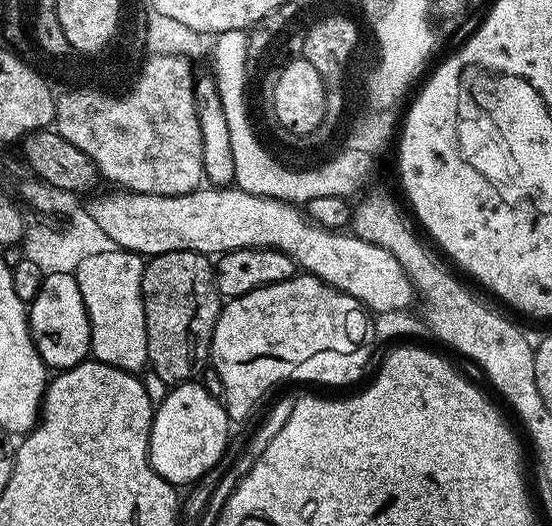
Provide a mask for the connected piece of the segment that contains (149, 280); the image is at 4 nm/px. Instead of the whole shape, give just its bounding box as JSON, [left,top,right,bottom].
[142,250,222,384]

